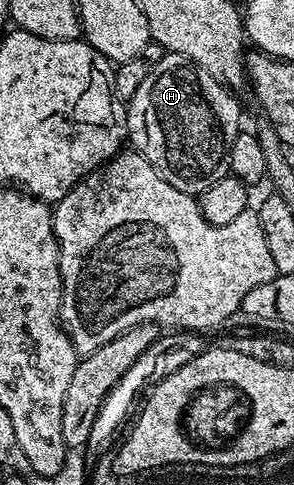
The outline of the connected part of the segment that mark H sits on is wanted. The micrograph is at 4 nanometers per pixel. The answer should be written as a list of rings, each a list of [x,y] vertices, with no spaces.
[[[166,53],[158,63],[150,67],[143,85],[135,89],[135,97],[128,100],[125,125],[127,139],[132,150],[138,151],[154,169],[175,189],[197,197],[211,184],[229,175],[229,150],[237,132],[242,130],[241,107],[232,99],[230,88],[226,87],[207,69],[182,55]]]

